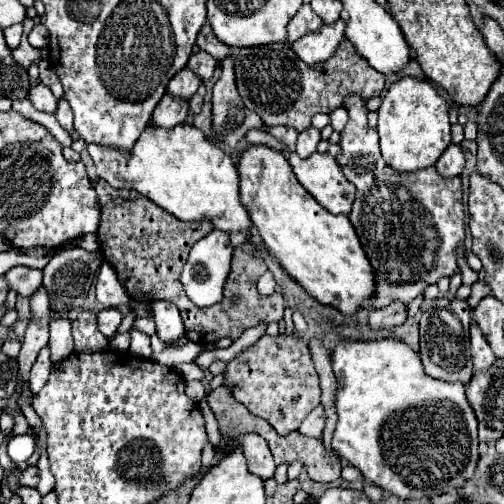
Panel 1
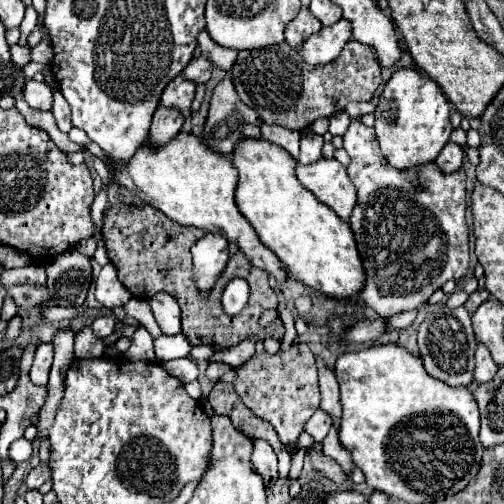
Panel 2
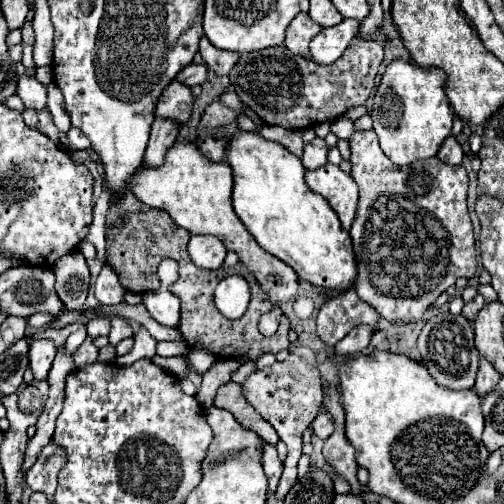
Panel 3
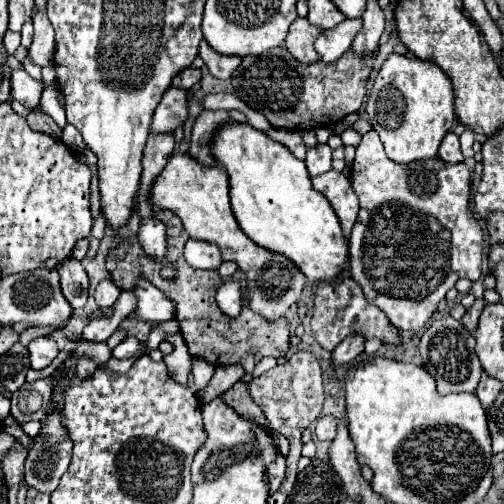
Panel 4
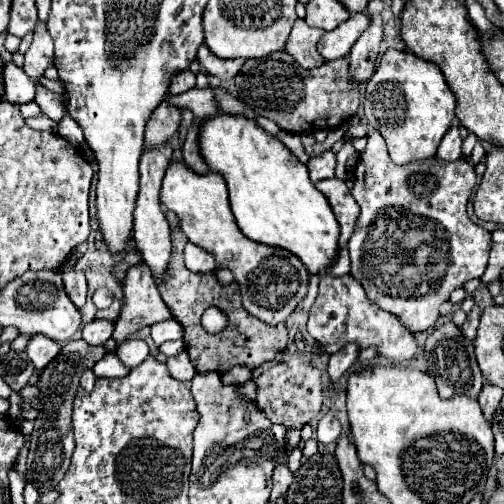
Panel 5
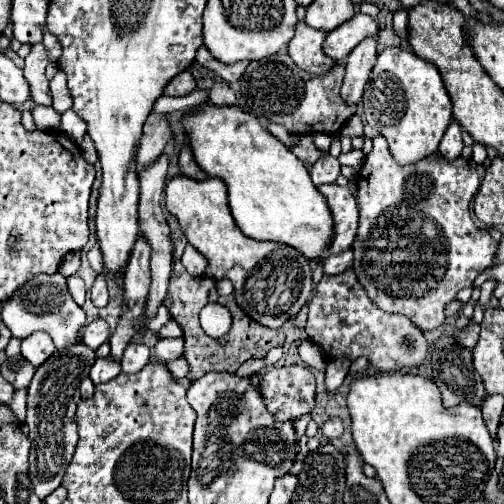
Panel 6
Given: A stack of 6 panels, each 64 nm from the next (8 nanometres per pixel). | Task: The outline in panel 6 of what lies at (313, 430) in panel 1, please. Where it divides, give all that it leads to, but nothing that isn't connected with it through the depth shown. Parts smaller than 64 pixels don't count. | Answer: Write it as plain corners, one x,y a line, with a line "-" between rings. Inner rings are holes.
340,418
328,420
328,422
322,426
322,432
324,432
324,436
328,436
328,438
340,438
342,432
344,432
342,420
340,420

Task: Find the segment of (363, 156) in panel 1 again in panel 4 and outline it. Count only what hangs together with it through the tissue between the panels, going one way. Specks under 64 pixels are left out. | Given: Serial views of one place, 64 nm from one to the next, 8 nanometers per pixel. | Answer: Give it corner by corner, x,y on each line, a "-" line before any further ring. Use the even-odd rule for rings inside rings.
370,130
356,148
352,188
360,200
360,214
348,240
350,274
360,284
370,304
378,306
394,326
418,332
428,324
440,300
444,300
446,292
454,288
460,278
478,280
482,276
484,232
468,212
470,170
464,162
448,164
440,158
396,164
386,156
378,132

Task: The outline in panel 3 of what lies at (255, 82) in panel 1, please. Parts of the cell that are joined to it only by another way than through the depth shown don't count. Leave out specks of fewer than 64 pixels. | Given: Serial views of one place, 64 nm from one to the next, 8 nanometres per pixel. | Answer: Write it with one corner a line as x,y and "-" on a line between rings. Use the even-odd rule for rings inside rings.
202,36
200,54
208,70
212,70
216,76
230,74
230,82
238,98
266,124
304,130
322,122
334,122
350,108
366,102
374,88
374,78
384,58
384,48
378,42
354,38
334,64
324,66
312,60
296,58
286,46
274,46
252,54
242,54
236,64
236,52
218,50
208,42
206,36

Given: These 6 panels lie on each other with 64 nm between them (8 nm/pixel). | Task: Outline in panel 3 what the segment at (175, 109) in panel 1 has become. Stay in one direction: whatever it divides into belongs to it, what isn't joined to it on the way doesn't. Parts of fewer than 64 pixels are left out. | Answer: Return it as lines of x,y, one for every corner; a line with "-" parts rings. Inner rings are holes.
156,118
152,124
152,132
150,132
150,140
148,140
146,156
144,156
144,166
160,168
160,162
164,162
168,148
174,146
176,136
178,136
178,126
174,122

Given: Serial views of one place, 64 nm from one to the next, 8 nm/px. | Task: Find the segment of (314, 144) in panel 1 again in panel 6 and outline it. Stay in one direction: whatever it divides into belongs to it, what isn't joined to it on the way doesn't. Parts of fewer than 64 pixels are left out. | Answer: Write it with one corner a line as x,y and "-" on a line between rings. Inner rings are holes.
326,156
326,158
320,158
312,168
310,168
310,176
312,176
312,182
314,186
320,186
320,184
334,184
340,176
340,164
334,156

